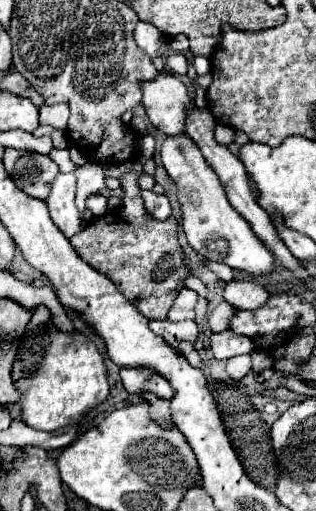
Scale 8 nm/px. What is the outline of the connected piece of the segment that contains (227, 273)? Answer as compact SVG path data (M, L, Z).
M201 256L201 262L213 272L213 274L217 274L217 278L221 278L223 282L229 282L231 278L233 278L233 270L227 266L227 264L219 264L219 262L211 262L211 260L207 260L207 258L203 258Z

